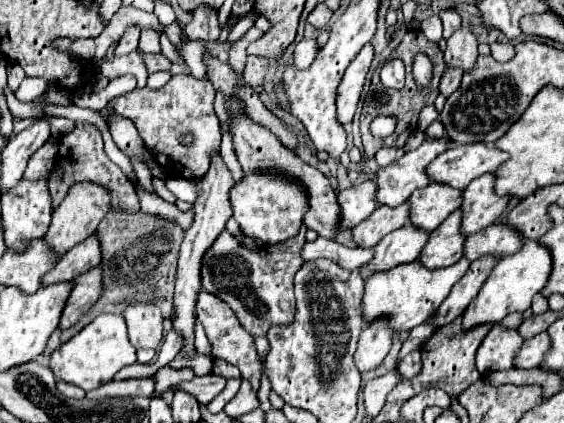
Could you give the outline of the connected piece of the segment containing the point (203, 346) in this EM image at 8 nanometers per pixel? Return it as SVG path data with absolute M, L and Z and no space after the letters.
M196 323L196 349L202 353L202 355L208 355L210 357L210 343L208 343L208 337L204 335L204 329L200 323Z

